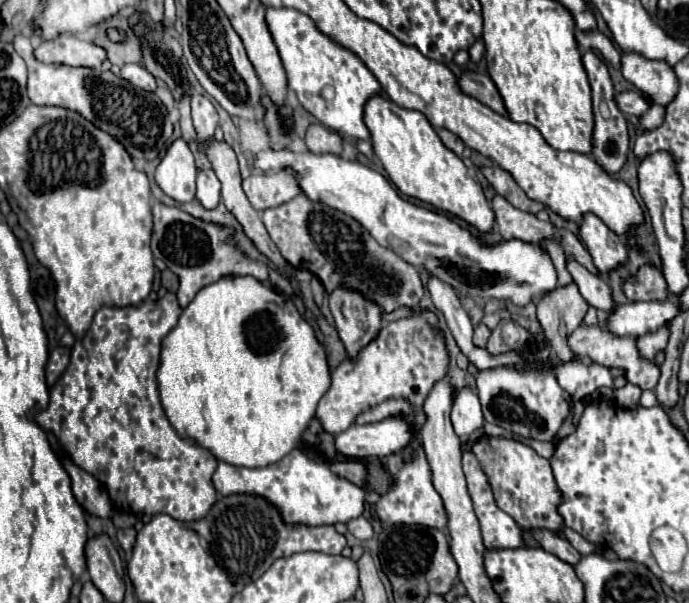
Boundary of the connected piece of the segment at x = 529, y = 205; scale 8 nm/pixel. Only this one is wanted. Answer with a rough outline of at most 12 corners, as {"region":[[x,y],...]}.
{"region":[[482,168],[482,174],[514,208],[538,214],[544,204],[530,200],[506,170]]}

